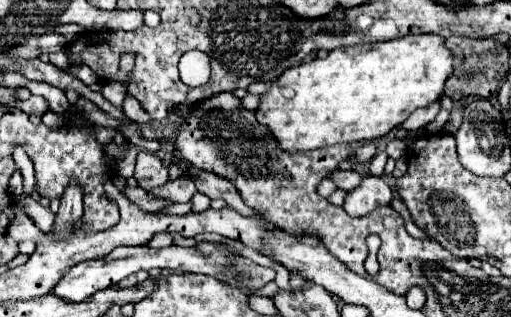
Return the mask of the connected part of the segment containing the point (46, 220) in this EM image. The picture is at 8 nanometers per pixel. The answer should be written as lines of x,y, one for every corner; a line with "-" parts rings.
27,198
27,200
25,200
25,210
27,210
27,214
33,218
33,222
37,224
39,230
51,232
53,222
55,222
55,214
53,214
53,212
49,212
49,210
43,208
41,204
37,204
33,198

